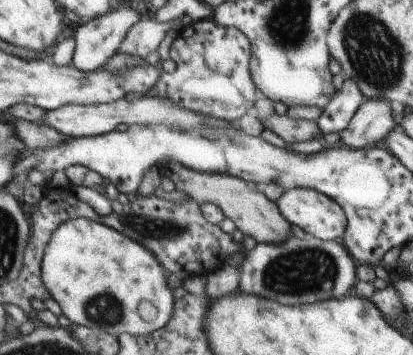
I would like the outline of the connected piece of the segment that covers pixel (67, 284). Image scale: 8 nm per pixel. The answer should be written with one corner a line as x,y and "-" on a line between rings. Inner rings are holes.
76,217
59,222
59,226
52,233
52,237
42,253
40,268
42,283
48,289
50,297
58,303
61,313
70,323
78,326
105,331
115,336
123,333
141,336
164,327
174,315
176,305
174,293
168,287
168,273
164,271
160,261
156,259
156,255
152,255
152,252
148,251
146,247
132,241
122,232
98,223
98,221
-
140,303
150,303
156,307
158,313
153,321
152,319
146,321
144,317
140,317
140,311
138,311

